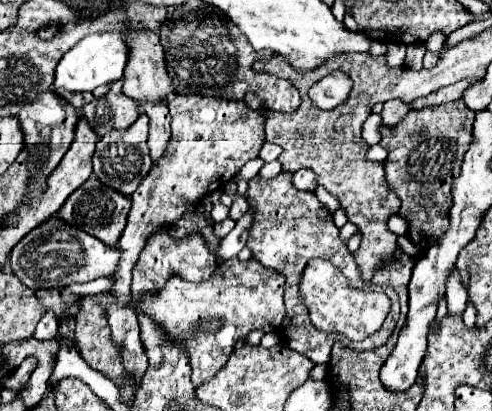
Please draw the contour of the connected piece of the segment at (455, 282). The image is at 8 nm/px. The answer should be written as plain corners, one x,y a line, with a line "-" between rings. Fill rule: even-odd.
453,267
453,271
449,273
445,295
447,295
447,303
449,303
449,313
461,315
465,311
465,303
467,303
467,289
461,283
461,275
459,275
457,267

